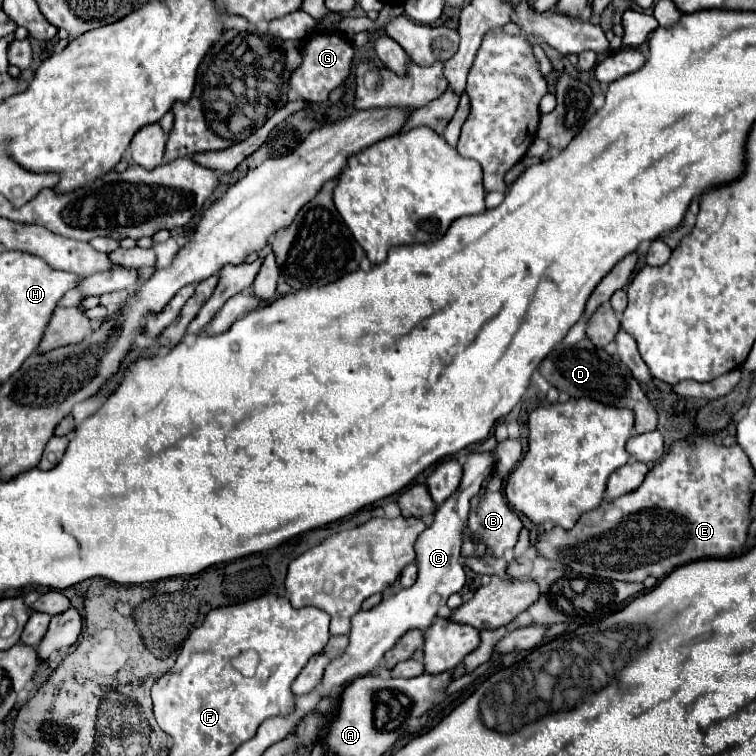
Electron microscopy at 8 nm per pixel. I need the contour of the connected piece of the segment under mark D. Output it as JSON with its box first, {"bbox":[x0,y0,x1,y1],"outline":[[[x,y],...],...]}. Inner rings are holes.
{"bbox":[540,339,658,435],"outline":[[[582,339],[572,347],[566,347],[562,351],[550,353],[542,365],[540,365],[540,375],[548,379],[556,389],[570,397],[582,397],[588,395],[592,399],[598,399],[602,403],[610,403],[614,407],[628,407],[636,415],[634,423],[634,435],[654,431],[658,425],[658,413],[640,389],[640,383],[618,363],[614,361],[608,353],[598,351],[590,339]]]}

